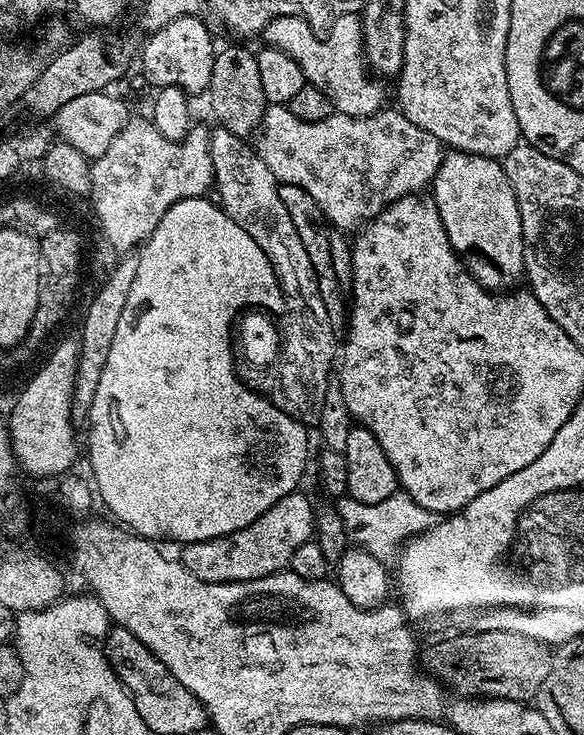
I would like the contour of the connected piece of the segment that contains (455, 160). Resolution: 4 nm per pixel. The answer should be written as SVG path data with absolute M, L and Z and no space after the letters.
M449 151L438 166L436 177L432 179L430 199L442 218L442 226L450 238L450 246L460 257L467 258L468 271L485 290L512 290L519 285L516 284L519 280L521 283L524 276L522 222L518 214L518 202L514 198L514 190L506 178L500 160L471 156L469 152Z

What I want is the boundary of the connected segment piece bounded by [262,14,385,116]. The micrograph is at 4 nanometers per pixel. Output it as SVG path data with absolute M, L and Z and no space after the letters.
M356 14L340 16L334 22L335 28L336 36L323 40L322 37L316 36L317 29L300 16L279 16L277 20L271 20L265 26L262 39L267 47L290 54L290 58L294 58L294 62L302 66L305 81L322 90L322 94L330 98L336 112L347 116L373 116L385 107L384 88L379 79L370 75L370 69L364 59L360 17Z

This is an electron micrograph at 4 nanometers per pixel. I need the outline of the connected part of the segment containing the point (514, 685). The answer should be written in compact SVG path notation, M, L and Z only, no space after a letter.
M506 630L452 635L456 636L438 641L425 652L423 649L422 668L428 675L436 677L460 698L535 701L542 682L550 675L554 652L549 645Z

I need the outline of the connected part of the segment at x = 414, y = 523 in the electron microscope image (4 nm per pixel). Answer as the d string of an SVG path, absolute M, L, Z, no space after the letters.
M403 494L394 495L373 504L344 498L339 501L338 511L349 541L353 545L365 548L367 552L373 552L379 560L385 562L395 561L408 537L425 532L434 523L434 513L418 506L418 502L414 502L409 496Z

